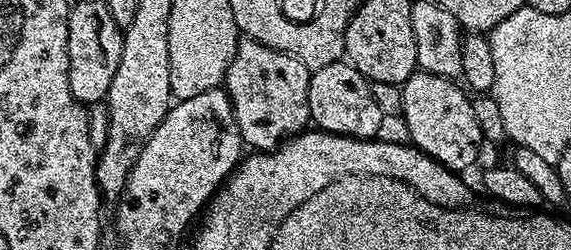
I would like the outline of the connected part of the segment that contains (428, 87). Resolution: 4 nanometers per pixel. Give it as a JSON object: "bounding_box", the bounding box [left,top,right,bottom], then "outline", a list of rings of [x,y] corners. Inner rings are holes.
{"bounding_box":[401,71,485,171],"outline":[[[416,71],[401,86],[401,121],[407,124],[410,144],[434,161],[440,161],[444,169],[464,171],[478,159],[479,148],[484,148],[485,142],[481,127],[477,127],[477,115],[473,115],[472,98],[463,94],[462,84],[455,84],[459,83],[452,78]]]}

